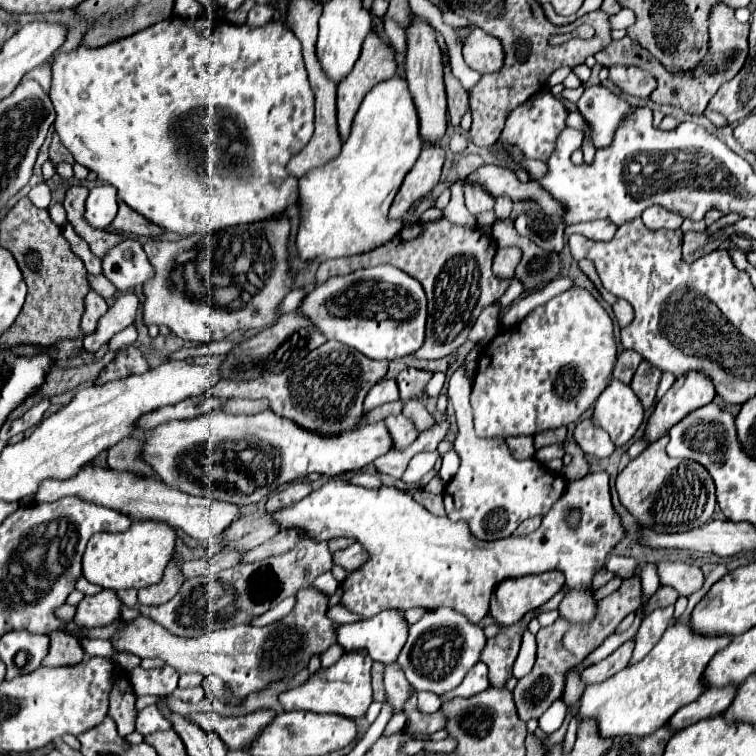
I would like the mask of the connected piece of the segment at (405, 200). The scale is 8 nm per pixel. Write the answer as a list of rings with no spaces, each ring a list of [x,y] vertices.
[[[439,143],[427,145],[423,149],[423,153],[419,155],[419,161],[411,169],[411,173],[407,173],[407,177],[391,205],[391,217],[401,219],[415,201],[419,201],[431,193],[431,189],[439,181],[443,163],[445,163],[445,151],[441,149]]]

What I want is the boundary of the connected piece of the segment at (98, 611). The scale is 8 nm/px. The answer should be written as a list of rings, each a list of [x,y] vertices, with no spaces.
[[[103,589],[97,595],[81,599],[81,603],[77,605],[77,611],[73,615],[73,621],[81,629],[103,627],[103,625],[109,625],[119,619],[119,607],[121,607],[121,601],[115,595],[115,591]]]

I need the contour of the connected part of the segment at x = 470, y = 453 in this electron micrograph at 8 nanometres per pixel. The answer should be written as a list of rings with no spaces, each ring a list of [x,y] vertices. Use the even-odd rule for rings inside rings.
[[[459,367],[449,379],[449,401],[453,403],[459,433],[455,437],[455,453],[461,459],[457,475],[445,487],[445,511],[451,521],[465,521],[471,535],[481,541],[497,541],[513,535],[517,525],[529,517],[545,515],[551,505],[565,493],[565,479],[545,469],[537,459],[515,459],[503,439],[477,437],[469,405],[471,383]]]

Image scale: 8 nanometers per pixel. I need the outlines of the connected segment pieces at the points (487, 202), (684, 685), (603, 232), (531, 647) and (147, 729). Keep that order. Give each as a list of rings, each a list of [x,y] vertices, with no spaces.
[[[465,181],[463,183],[463,193],[465,193],[465,205],[473,215],[477,215],[481,211],[489,211],[495,205],[495,197],[489,191],[485,191],[485,187],[481,187],[477,183],[467,183]]]
[[[673,623],[663,633],[661,641],[651,649],[651,653],[637,665],[621,669],[611,679],[589,685],[581,697],[579,717],[595,717],[599,721],[599,733],[607,737],[615,735],[649,735],[665,725],[675,711],[683,705],[695,701],[705,693],[707,685],[703,681],[705,667],[713,655],[725,649],[733,637],[707,637],[695,633],[687,623]]]
[[[601,219],[567,226],[564,234],[570,236],[575,233],[581,233],[588,239],[595,239],[595,241],[609,241],[614,237],[617,229],[618,227],[615,227],[613,222],[608,219]]]
[[[529,631],[523,635],[523,645],[521,645],[521,651],[517,655],[517,661],[513,665],[513,677],[521,679],[523,675],[527,675],[531,669],[533,669],[533,663],[535,663],[535,649],[537,649],[537,643],[535,643],[535,635],[531,635]]]
[[[151,705],[151,707],[145,707],[137,713],[137,727],[135,731],[139,731],[141,735],[149,735],[149,733],[155,733],[155,731],[165,731],[165,729],[171,729],[171,721],[159,711],[157,705]]]

